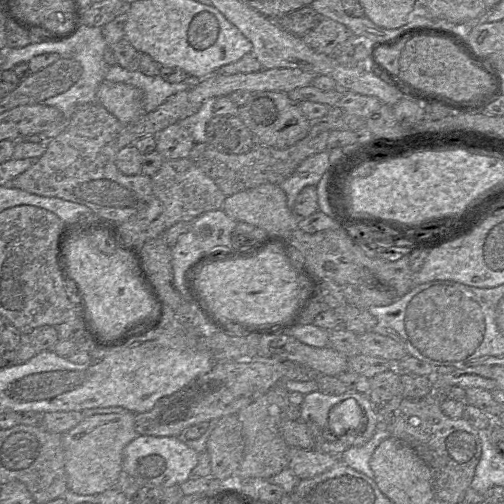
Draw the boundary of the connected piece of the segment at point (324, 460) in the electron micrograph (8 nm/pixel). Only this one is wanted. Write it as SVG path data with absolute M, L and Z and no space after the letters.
M289 448L288 469L300 479L312 478L330 469L338 457L312 449Z

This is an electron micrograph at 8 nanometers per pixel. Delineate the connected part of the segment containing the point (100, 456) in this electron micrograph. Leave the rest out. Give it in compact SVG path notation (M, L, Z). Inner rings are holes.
M134 413L103 414L85 417L63 434L64 466L67 487L78 495L99 495L113 489L123 471L123 451L138 434Z

